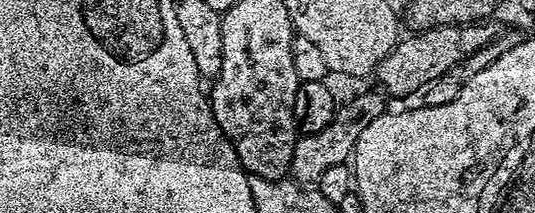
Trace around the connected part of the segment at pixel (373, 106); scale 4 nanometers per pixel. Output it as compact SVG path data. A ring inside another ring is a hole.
M381 89L370 90L367 94L358 94L346 103L339 105L334 111L332 124L328 128L320 128L315 134L302 134L292 152L290 174L298 184L316 184L328 168L336 168L336 164L346 162L353 155L354 143L360 140L360 132L372 124L387 109L387 95Z

